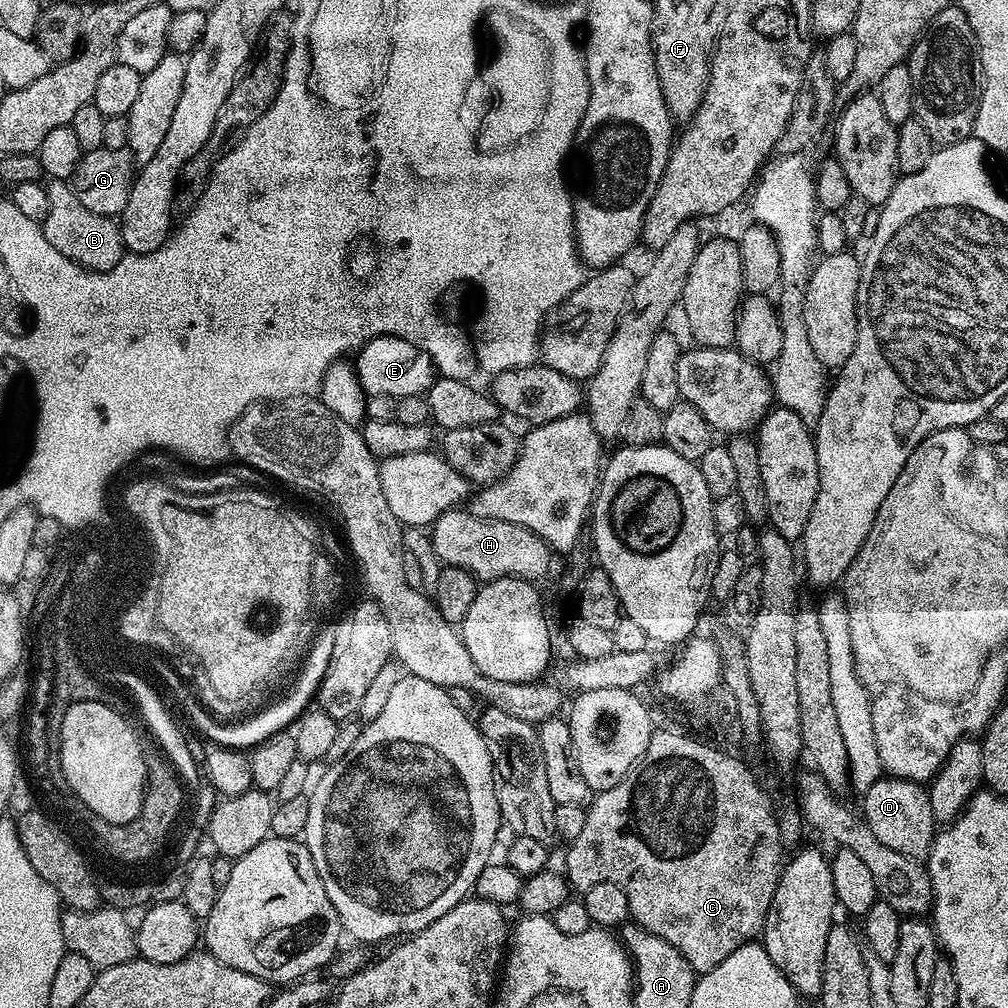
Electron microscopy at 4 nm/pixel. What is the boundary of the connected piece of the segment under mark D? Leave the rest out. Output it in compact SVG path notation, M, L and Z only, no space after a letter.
M885 775L862 794L862 800L864 821L878 842L890 846L890 850L898 850L898 854L906 854L912 860L927 857L938 831L938 822L934 818L934 810L930 810L928 790L923 783Z

